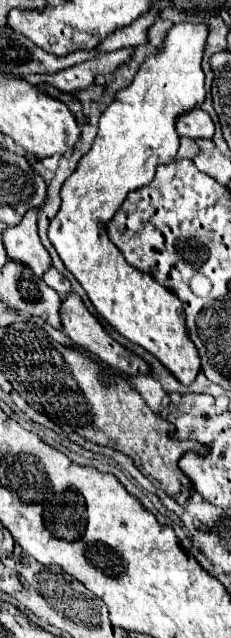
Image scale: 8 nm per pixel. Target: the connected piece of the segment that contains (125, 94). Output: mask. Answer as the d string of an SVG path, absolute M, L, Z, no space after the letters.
M177 23L169 29L165 45L159 49L159 53L155 57L149 57L141 65L133 83L127 89L115 93L115 101L103 111L99 119L99 131L97 131L95 143L91 151L85 155L85 159L81 159L77 171L63 183L61 209L49 223L49 241L57 249L63 265L75 275L75 279L85 289L97 313L105 317L107 323L119 335L123 335L131 343L141 345L145 351L155 355L183 385L191 385L201 371L201 357L197 355L197 347L193 347L193 341L189 339L189 333L185 327L183 305L169 289L159 285L151 275L137 271L133 265L129 265L119 253L119 249L107 237L105 227L109 219L115 215L115 211L121 207L129 191L149 185L153 181L157 165L169 165L175 161L175 155L179 149L175 119L179 113L201 105L205 99L205 89L203 89L205 75L201 71L205 39L207 39L207 25Z

